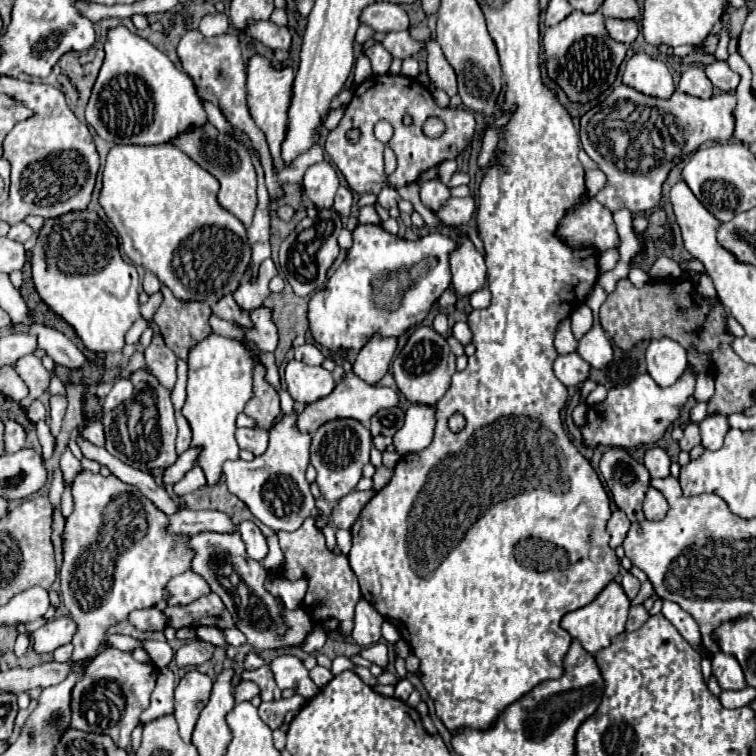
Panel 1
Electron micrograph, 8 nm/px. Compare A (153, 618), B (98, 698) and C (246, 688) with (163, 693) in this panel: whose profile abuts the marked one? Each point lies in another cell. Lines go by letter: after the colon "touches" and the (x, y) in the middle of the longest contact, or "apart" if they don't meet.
A: apart
B: touches (150, 696)
C: apart

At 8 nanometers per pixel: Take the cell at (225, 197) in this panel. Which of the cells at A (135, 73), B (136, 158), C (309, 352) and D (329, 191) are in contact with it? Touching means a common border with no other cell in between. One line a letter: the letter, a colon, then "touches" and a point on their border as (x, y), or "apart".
A: touches (189, 130)
B: touches (214, 178)
C: apart
D: apart

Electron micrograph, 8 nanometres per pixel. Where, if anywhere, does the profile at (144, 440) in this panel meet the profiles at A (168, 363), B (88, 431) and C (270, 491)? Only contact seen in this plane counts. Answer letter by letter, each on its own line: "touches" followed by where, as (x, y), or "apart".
A: touches (157, 379)
B: touches (103, 431)
C: apart

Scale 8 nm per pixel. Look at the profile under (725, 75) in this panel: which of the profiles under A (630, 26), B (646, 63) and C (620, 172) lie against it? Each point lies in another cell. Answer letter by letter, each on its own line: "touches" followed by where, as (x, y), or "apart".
A: apart
B: apart
C: touches (725, 91)

